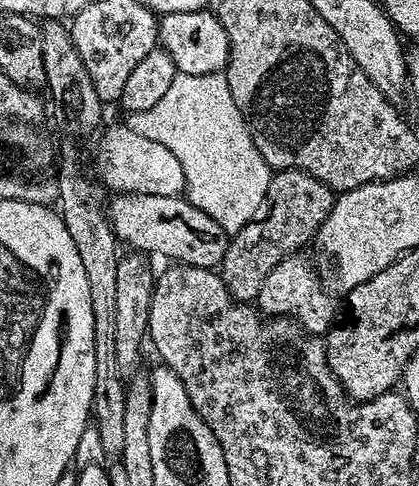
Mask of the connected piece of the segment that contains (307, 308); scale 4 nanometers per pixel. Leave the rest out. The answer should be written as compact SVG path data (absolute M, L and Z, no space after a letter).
M302 255L285 257L283 261L276 263L276 267L272 267L268 279L264 279L264 287L260 287L256 305L263 314L272 317L289 315L307 333L325 335L330 332L336 321L334 301L330 298L331 290L327 289L322 286L317 271L302 258Z

